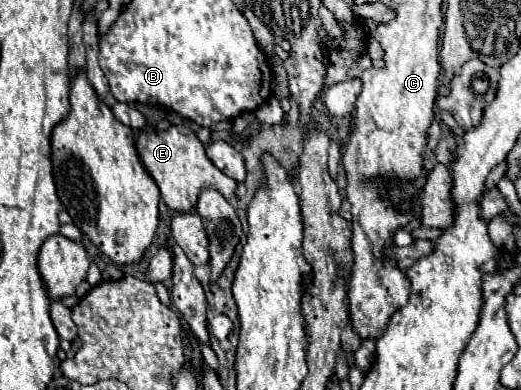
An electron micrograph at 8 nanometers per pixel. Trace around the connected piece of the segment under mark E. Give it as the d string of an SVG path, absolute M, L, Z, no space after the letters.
M172 125L164 131L156 131L156 129L136 131L136 151L144 169L158 185L164 203L178 213L188 213L190 209L194 209L202 189L216 189L226 199L230 199L236 191L236 181L224 175L208 159L204 143L196 137L196 133L192 133L184 125Z

